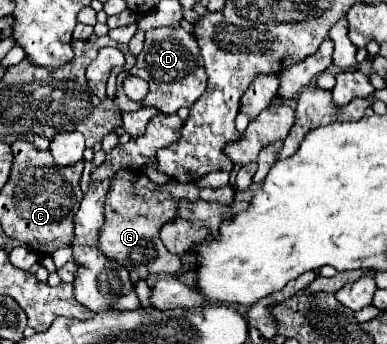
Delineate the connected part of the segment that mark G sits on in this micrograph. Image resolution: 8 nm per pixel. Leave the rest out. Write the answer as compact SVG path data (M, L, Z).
M121 169L115 173L105 201L105 225L99 237L99 249L105 253L105 257L121 263L129 271L133 283L147 279L149 275L181 271L179 257L169 253L159 239L161 225L177 215L177 197L195 201L199 197L199 189L195 183L177 181L157 185L149 181L147 175L139 175L135 179L131 169Z

